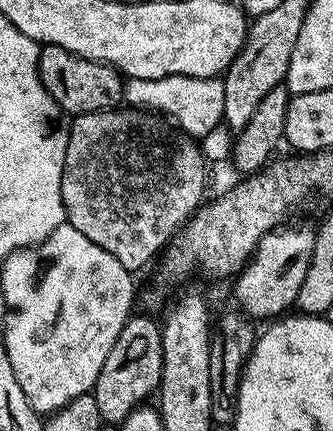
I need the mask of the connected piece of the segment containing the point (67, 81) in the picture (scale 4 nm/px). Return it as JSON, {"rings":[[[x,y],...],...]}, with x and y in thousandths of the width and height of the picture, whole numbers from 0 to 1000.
{"rings":[[[174,104],[126,111],[111,148],[111,174],[129,202],[165,230],[186,265],[294,262],[312,253],[348,253],[366,241],[369,179],[330,151],[273,137],[249,137]]]}

